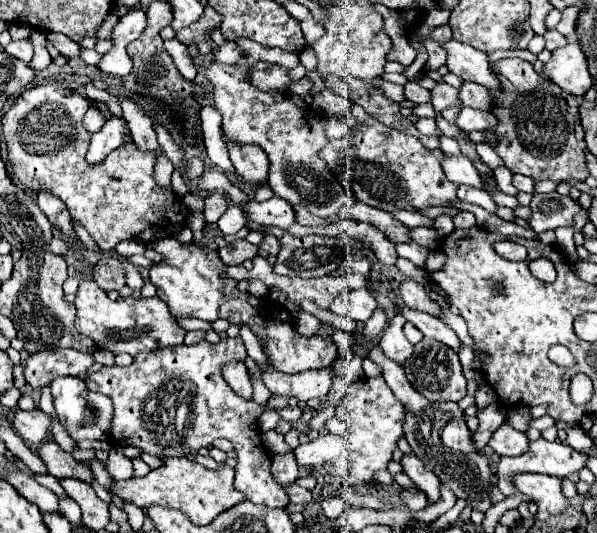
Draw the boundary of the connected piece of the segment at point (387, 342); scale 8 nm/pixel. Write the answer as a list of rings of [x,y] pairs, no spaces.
[[[393,316],[379,340],[379,346],[383,348],[385,356],[395,360],[397,364],[403,364],[403,360],[407,360],[407,356],[411,356],[413,352],[413,344],[403,334],[403,324],[403,316]]]

